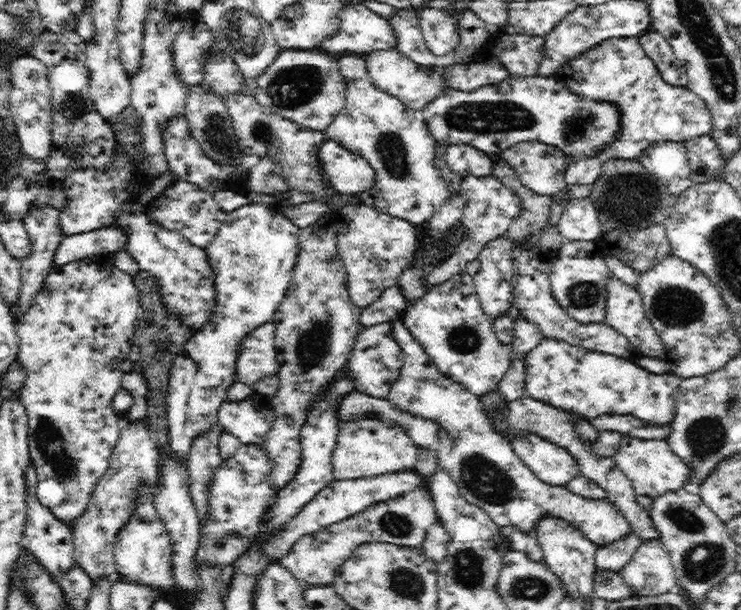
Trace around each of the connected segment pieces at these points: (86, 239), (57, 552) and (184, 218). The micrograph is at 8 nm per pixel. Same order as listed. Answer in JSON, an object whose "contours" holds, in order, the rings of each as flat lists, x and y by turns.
{"contours":[[[120,226,102,227,78,235,64,235,54,253,54,266,62,267,74,260,88,259,92,255,126,251,126,242,128,235]],[[36,463,31,464,26,468,26,524,25,524,25,549,29,550,37,561,49,570,49,574,53,574,53,578,58,581,76,565,74,562,74,554,76,546,73,541,73,530,70,524,64,523,52,515,52,512,46,508,38,499,35,488,38,486,37,467]],[[178,179,164,192,164,196,155,199,155,202,146,207,148,219,168,230,174,230,195,246,206,249,218,234,218,230,226,220,227,212,216,205,212,193,202,191,198,186]]]}

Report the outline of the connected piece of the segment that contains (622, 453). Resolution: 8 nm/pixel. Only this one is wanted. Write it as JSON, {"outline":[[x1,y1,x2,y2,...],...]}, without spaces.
{"outline":[[623,435,618,452,613,456,616,466,632,483,638,504,644,511,650,512,654,498,667,491,682,490,690,480,690,467,679,456,674,454,667,440,640,440]]}

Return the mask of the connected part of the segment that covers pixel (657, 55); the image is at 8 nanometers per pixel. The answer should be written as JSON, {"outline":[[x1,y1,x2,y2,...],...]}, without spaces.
{"outline":[[649,31,638,37,645,53,653,59,658,72,672,85,687,86,688,75,683,61,674,54,673,48,658,32]]}

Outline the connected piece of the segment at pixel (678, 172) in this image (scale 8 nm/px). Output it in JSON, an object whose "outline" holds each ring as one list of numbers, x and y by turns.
{"outline":[[652,143,639,156,638,161,651,175,658,177,671,194,679,195,694,183,689,177,691,170,684,143]]}

